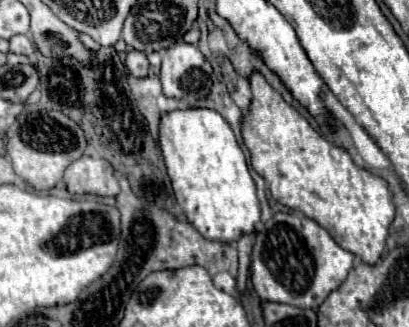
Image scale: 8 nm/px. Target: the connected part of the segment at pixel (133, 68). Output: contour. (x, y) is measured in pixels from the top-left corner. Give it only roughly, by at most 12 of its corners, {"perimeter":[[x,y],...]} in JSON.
{"perimeter":[[128,51],[126,67],[134,77],[146,77],[150,69],[146,55]]}

